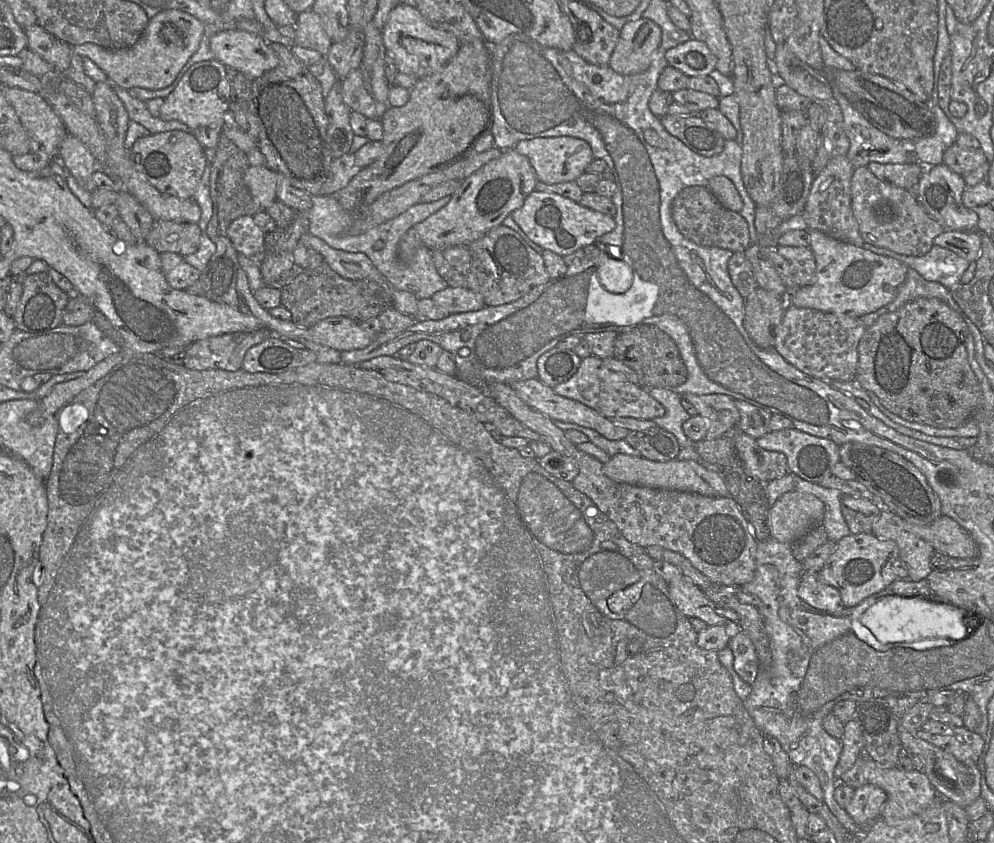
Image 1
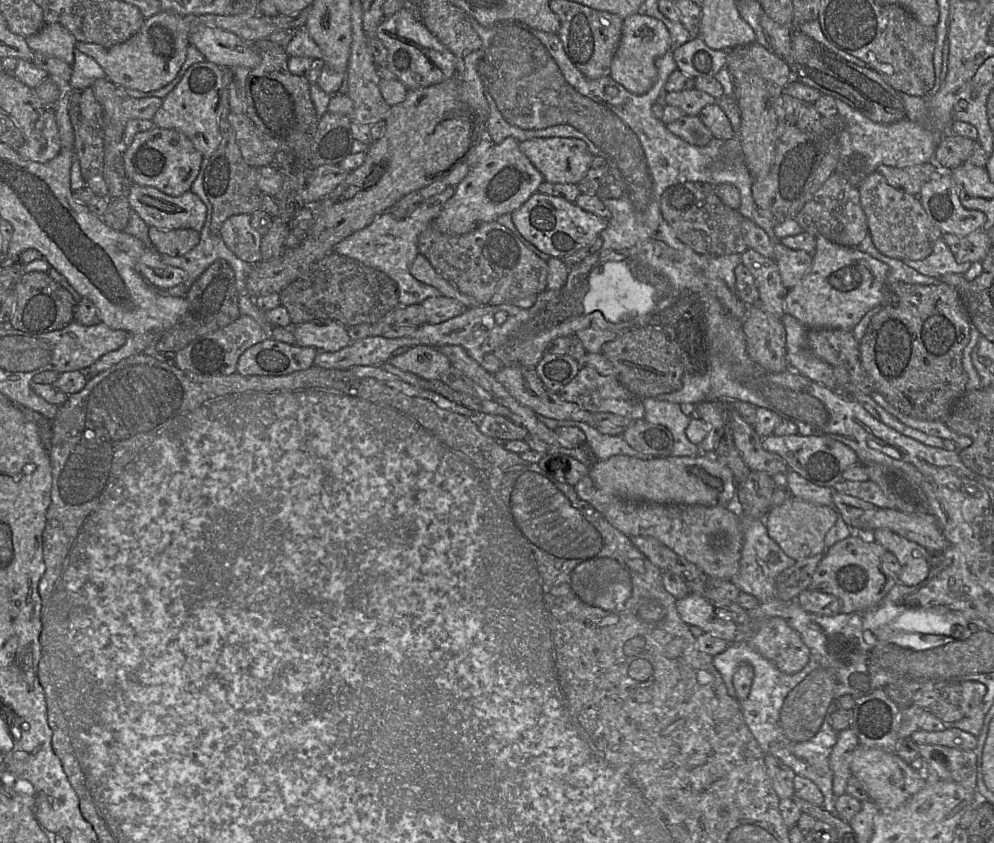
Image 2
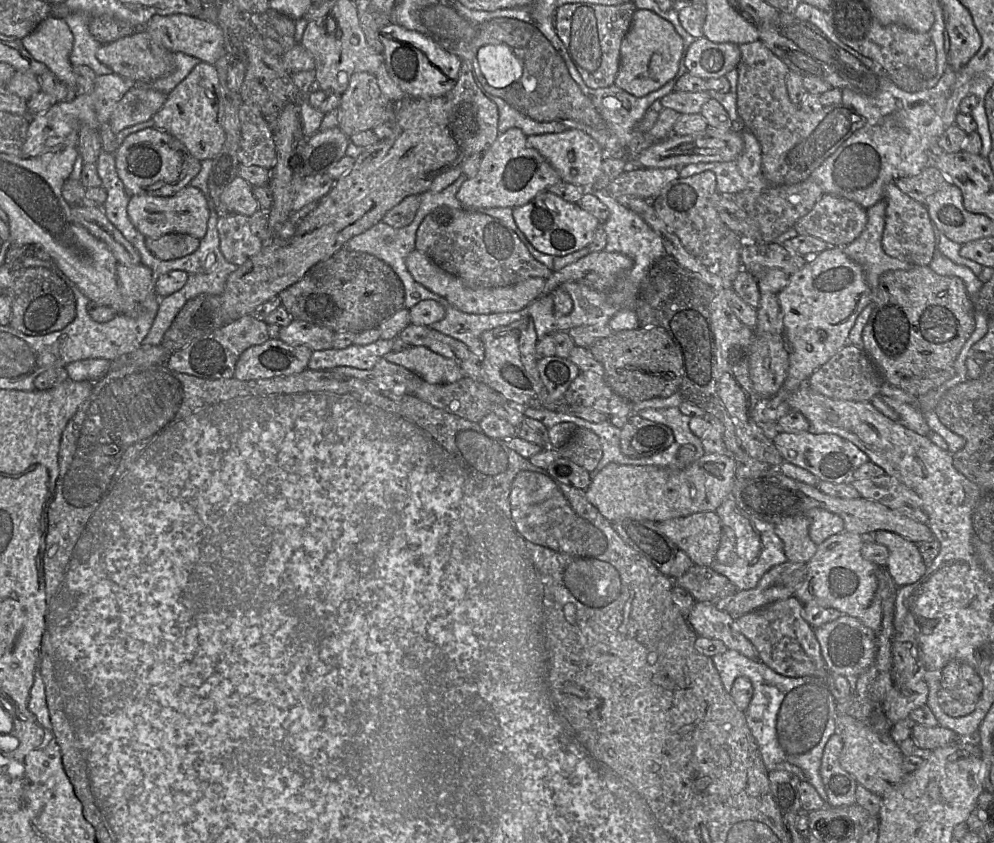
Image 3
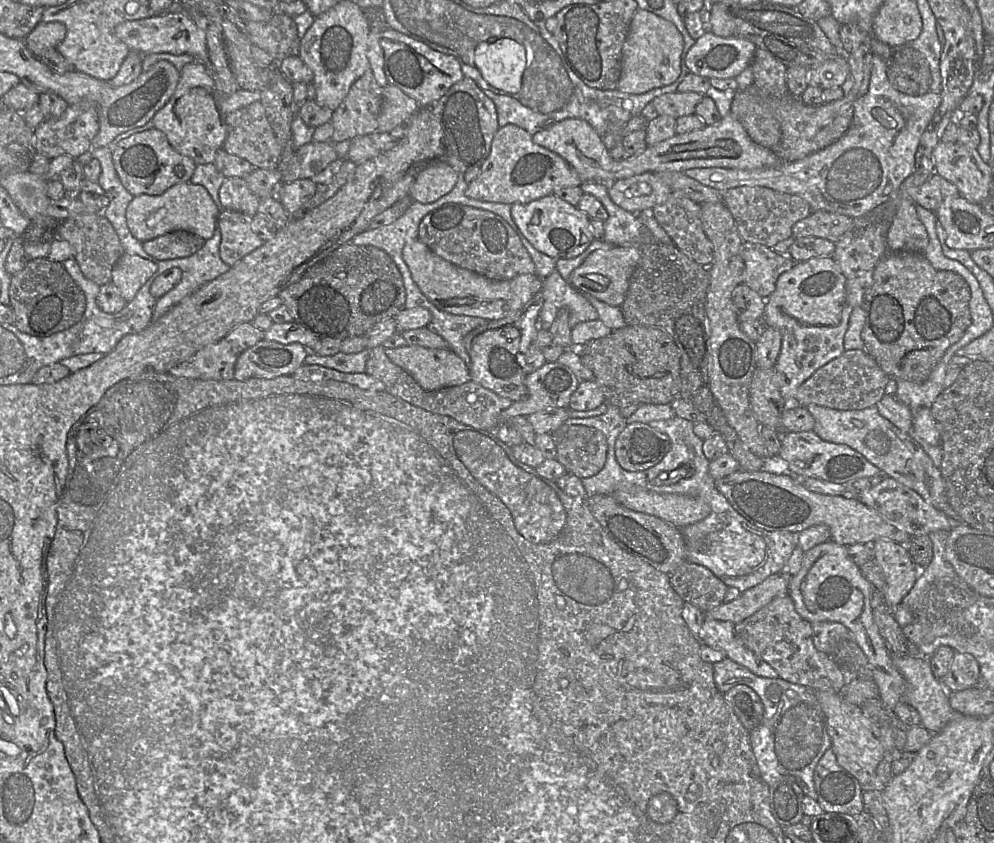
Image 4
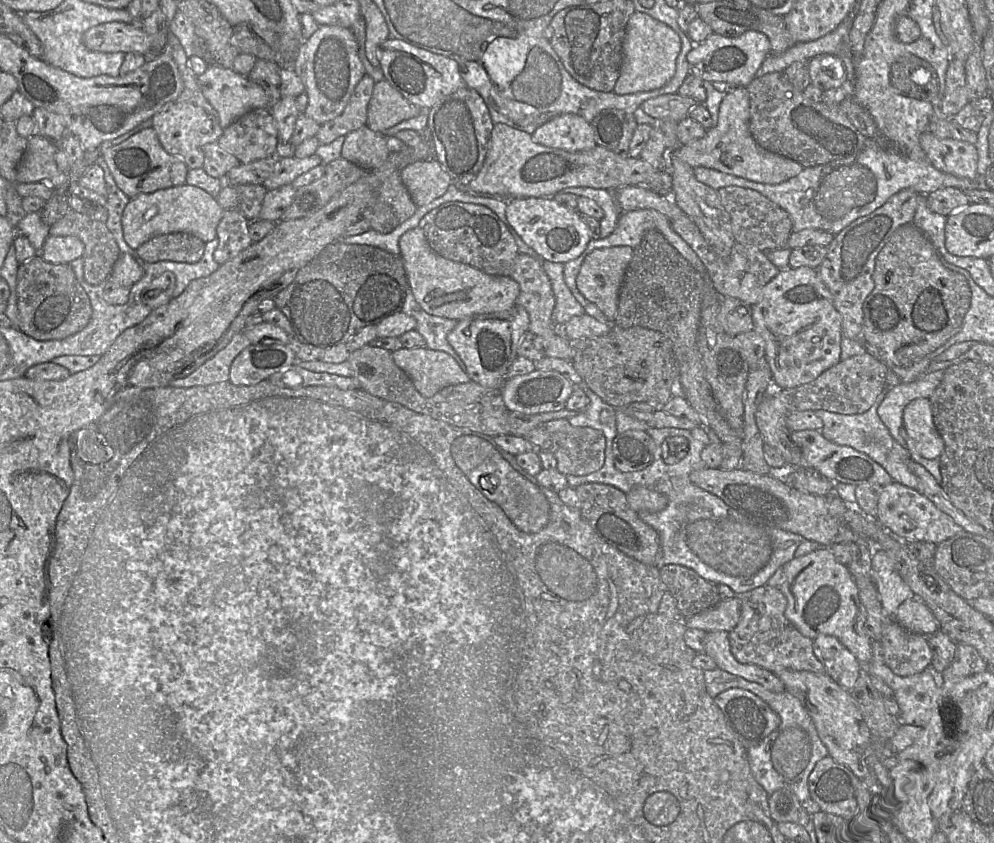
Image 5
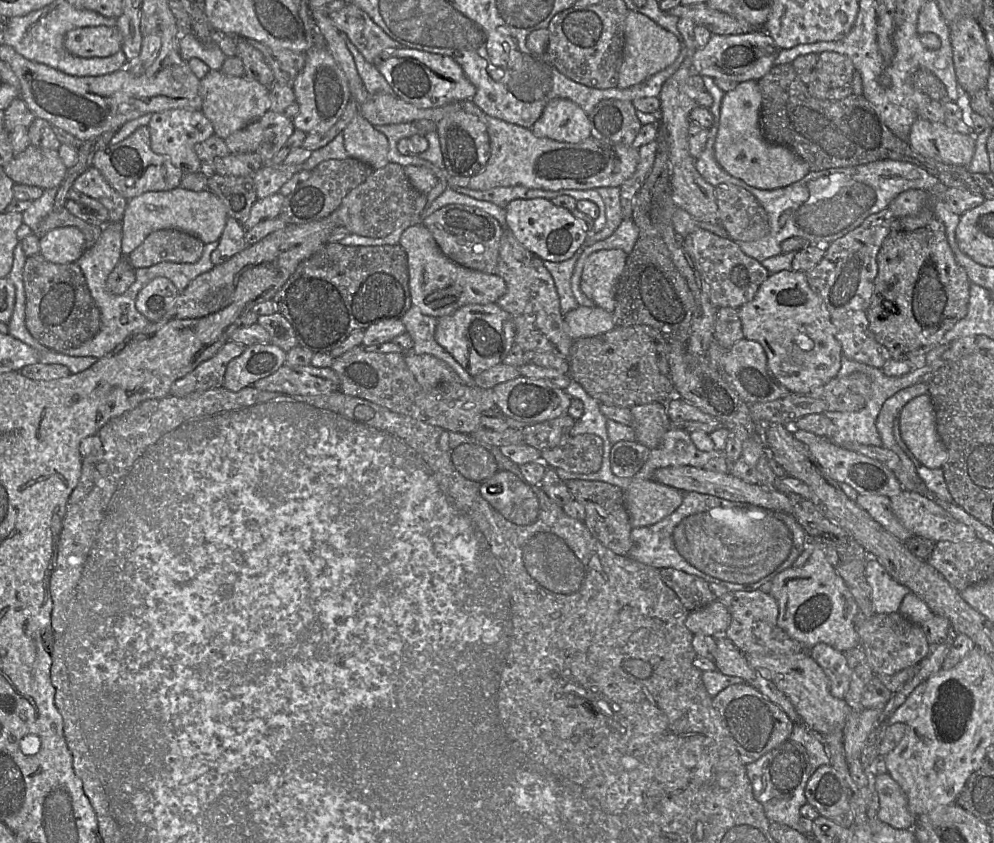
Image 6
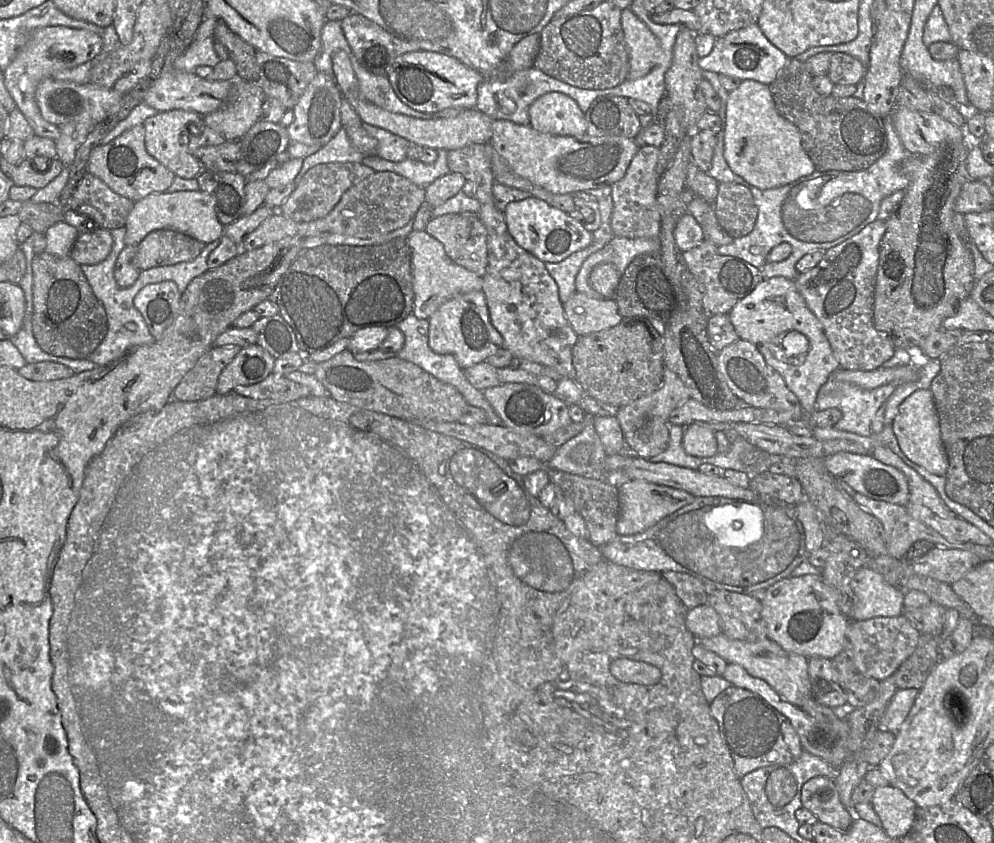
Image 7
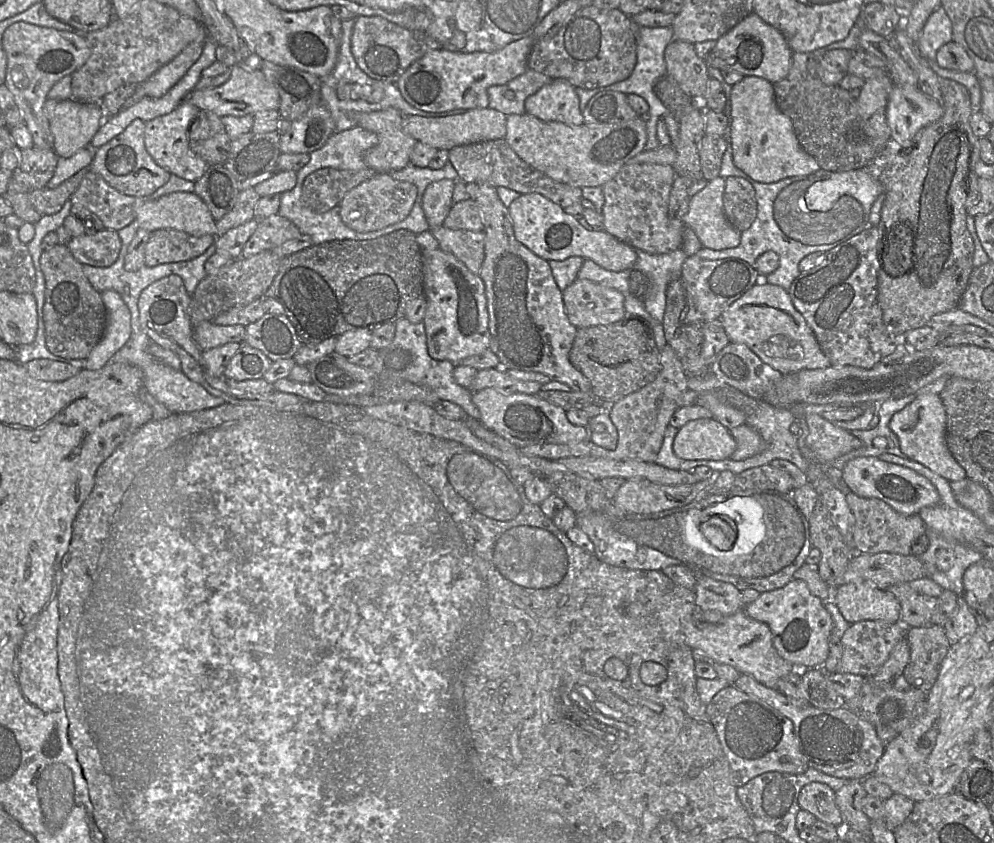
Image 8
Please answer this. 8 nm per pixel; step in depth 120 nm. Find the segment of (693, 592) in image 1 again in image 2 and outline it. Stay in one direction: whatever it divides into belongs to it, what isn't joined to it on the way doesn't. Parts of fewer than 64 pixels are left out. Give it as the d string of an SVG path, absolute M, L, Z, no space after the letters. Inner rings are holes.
M690 591L686 597L677 599L676 608L683 621L689 626L698 626L704 632L718 636L728 643L739 639L737 623L718 617L715 606L699 594Z

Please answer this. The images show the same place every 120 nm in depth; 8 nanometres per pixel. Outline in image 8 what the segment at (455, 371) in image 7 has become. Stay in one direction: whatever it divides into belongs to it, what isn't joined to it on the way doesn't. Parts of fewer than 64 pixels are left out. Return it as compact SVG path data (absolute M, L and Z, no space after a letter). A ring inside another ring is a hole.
M407 318L395 322L396 334L392 343L378 351L378 357L371 368L381 377L401 378L423 385L434 391L439 400L447 400L461 406L469 417L480 419L480 411L473 403L473 393L456 383L454 370L456 365L448 360L435 360L428 352L424 322L411 323Z

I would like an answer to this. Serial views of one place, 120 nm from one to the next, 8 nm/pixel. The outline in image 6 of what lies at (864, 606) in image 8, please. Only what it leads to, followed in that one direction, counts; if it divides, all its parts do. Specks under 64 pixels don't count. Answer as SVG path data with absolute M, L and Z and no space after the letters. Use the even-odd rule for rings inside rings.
M873 557L865 563L865 576L872 591L875 614L898 612L903 598L911 593L906 586L895 581Z

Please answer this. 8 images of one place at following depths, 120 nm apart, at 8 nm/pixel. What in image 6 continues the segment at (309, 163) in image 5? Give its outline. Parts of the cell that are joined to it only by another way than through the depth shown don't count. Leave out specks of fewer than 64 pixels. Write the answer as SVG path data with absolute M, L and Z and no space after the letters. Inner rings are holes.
M302 164L263 166L253 176L257 198L263 199L279 192L280 188L302 169Z

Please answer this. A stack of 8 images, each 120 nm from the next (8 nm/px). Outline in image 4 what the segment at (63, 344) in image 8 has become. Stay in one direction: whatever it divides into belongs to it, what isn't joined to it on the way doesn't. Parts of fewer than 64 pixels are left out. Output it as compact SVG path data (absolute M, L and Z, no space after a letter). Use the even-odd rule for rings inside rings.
M48 257L28 261L20 272L12 276L9 298L10 307L14 312L13 325L21 332L37 337L46 337L74 326L82 319L86 309L86 297L83 291L71 278L62 263L53 262Z

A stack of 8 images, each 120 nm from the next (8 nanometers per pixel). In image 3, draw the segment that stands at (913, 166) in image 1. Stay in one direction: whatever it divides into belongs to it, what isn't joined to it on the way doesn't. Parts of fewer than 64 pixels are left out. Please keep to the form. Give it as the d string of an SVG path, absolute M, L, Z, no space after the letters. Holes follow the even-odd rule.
M929 165L918 175L897 179L894 181L894 184L902 193L924 206L930 196L948 185L953 185L944 174L933 165Z

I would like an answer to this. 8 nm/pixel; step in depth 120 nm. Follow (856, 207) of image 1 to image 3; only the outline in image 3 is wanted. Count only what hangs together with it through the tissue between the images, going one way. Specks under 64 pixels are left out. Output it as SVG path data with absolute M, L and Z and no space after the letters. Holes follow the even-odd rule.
M894 183L885 186L883 200L886 202L885 226L881 239L883 251L910 265L929 266L935 251L935 235L926 207L902 193Z

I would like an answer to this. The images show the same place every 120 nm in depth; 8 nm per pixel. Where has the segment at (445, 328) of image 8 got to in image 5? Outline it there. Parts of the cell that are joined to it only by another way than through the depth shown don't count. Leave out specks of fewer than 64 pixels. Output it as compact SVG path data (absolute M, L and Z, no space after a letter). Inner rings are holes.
M516 304L505 312L471 315L458 320L455 328L448 334L448 342L464 362L472 381L487 388L501 390L506 381L506 373L518 356L519 343L529 331L529 324L527 310Z

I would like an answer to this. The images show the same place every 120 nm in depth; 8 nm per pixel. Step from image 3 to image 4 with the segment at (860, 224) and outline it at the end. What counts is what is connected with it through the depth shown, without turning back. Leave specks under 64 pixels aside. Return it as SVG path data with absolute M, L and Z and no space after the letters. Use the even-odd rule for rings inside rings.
M815 211L793 226L792 237L818 237L836 243L851 227L853 220L838 213Z

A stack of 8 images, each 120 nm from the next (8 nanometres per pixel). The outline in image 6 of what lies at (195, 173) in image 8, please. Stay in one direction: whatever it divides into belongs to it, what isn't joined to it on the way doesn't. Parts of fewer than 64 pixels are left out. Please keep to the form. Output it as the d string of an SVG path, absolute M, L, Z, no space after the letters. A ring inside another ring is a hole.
M170 109L153 113L147 127L150 133L151 150L154 153L168 156L173 165L184 175L200 171L200 160L194 147L214 135L213 125L202 111Z

